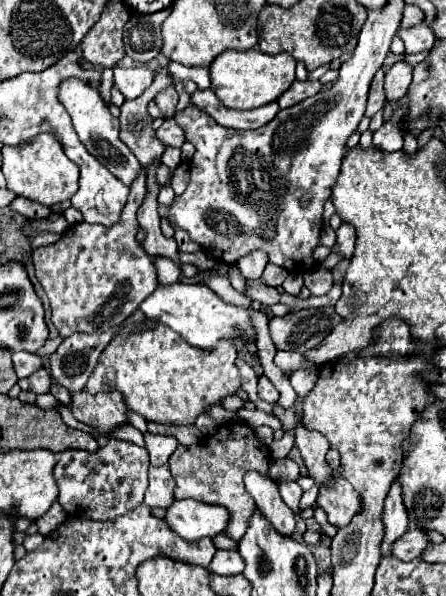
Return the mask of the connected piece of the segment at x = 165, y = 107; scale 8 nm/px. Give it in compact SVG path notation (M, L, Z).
M173 86L163 88L157 96L155 96L155 104L159 106L159 110L165 114L165 118L171 118L175 114L175 104L177 104L177 90Z

